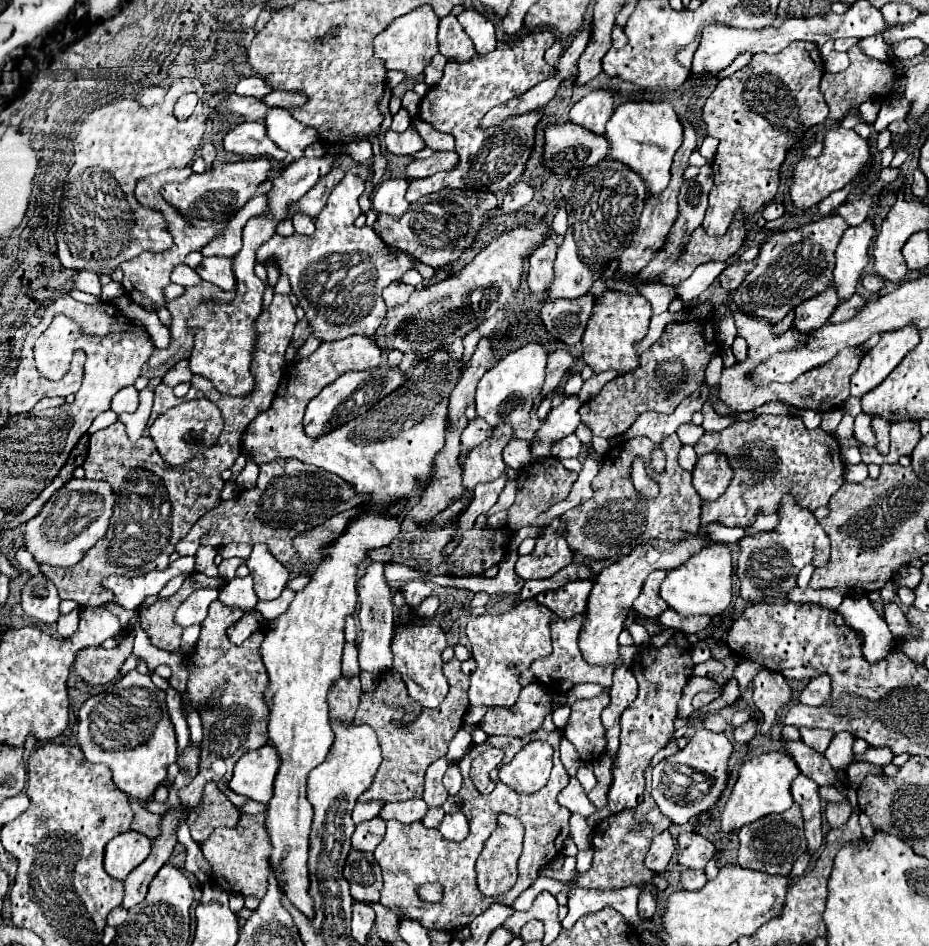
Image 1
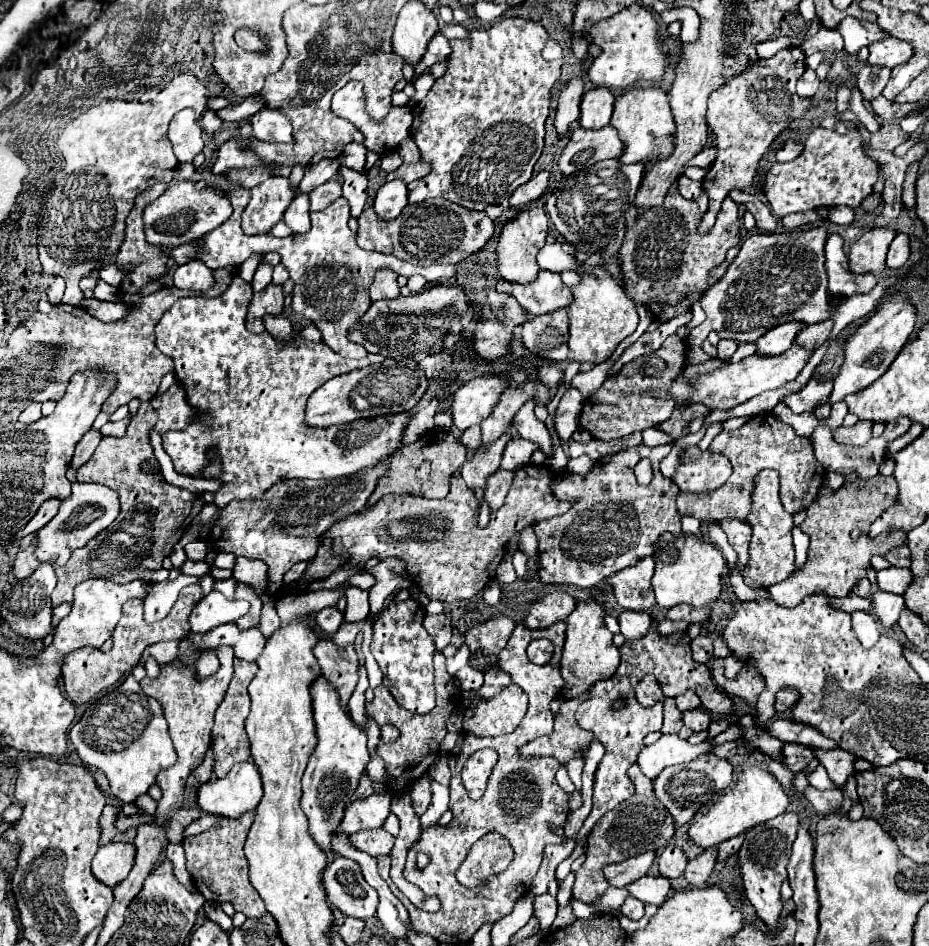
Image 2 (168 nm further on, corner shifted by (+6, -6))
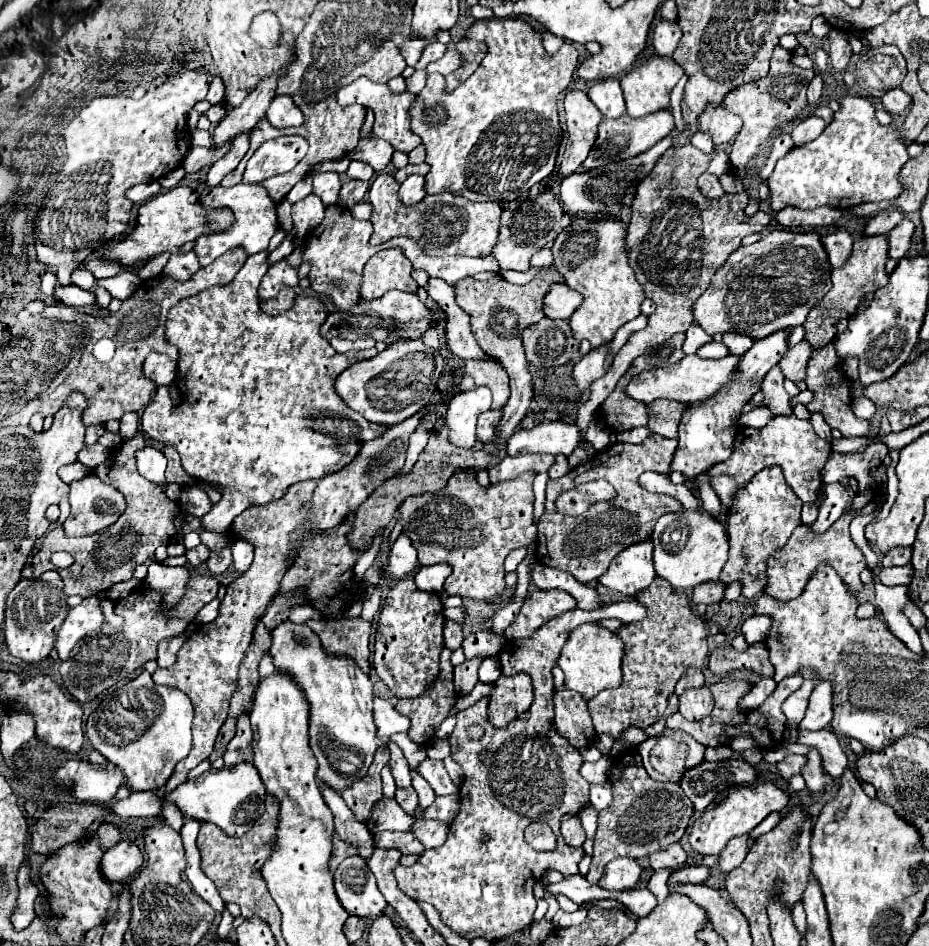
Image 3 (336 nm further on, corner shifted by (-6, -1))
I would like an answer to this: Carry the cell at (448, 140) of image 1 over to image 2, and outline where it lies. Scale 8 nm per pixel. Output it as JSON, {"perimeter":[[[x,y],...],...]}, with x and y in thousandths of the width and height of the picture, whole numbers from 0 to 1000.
{"perimeter":[[[437,145],[433,149],[433,155],[428,158],[428,162],[431,162],[435,172],[448,172],[448,170],[452,170],[452,160],[450,160],[450,155],[448,155],[443,145]]]}

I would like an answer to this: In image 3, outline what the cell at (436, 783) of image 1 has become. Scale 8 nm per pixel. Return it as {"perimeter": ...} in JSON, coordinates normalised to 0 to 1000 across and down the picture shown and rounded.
{"perimeter":[[[489,839],[489,841],[471,841],[471,844],[467,846],[467,850],[456,856],[456,865],[484,869],[487,863],[493,860],[493,852],[495,852],[493,839]]]}

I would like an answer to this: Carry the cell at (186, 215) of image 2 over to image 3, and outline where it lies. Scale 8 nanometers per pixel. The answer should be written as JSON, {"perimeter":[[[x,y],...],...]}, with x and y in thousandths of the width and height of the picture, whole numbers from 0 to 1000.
{"perimeter":[[[189,197],[177,205],[166,207],[164,211],[155,214],[149,220],[149,233],[146,233],[142,247],[131,256],[116,258],[110,273],[127,275],[131,279],[144,279],[151,275],[159,275],[161,271],[170,271],[174,266],[192,266],[194,260],[211,254],[217,247],[248,241],[250,224],[245,224],[245,220],[220,220],[220,216],[215,216],[215,211],[202,214],[205,207],[207,207],[205,197]]]}

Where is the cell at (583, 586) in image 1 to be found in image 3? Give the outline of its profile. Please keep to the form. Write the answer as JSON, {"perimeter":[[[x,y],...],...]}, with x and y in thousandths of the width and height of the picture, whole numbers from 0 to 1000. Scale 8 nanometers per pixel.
{"perimeter":[[[577,624],[560,643],[555,655],[547,662],[545,674],[568,674],[590,655],[620,643],[620,634],[607,624]]]}

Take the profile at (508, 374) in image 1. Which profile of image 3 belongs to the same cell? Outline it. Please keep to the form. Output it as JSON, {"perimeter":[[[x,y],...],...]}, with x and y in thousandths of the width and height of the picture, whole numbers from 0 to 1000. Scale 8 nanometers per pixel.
{"perimeter":[[[512,408],[504,414],[491,416],[480,436],[480,450],[484,452],[484,467],[497,474],[508,474],[512,467],[512,442],[530,431],[527,410]]]}

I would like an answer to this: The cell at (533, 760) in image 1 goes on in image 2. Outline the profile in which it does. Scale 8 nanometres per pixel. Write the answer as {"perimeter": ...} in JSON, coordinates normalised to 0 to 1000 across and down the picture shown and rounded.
{"perimeter":[[[624,735],[622,739],[611,739],[603,745],[603,752],[596,756],[596,773],[590,778],[583,778],[571,783],[571,788],[564,788],[560,796],[564,801],[573,799],[598,800],[603,807],[609,807],[616,800],[629,798],[633,794],[635,783],[639,781],[637,775],[624,771],[618,762],[618,754],[622,745],[633,735]]]}

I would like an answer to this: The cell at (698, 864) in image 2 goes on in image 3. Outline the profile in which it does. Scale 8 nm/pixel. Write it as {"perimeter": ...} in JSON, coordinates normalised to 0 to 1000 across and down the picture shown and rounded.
{"perimeter":[[[792,884],[792,886],[788,886],[784,892],[781,892],[781,896],[779,896],[779,901],[775,901],[775,907],[773,907],[773,918],[777,920],[777,922],[786,922],[786,920],[790,920],[794,913],[799,913],[799,909],[803,907],[803,884]]]}

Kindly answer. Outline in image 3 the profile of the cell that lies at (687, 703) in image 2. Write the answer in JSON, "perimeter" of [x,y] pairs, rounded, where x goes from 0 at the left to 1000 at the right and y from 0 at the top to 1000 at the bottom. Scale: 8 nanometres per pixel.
{"perimeter":[[[741,706],[738,710],[736,710],[736,715],[730,719],[730,723],[728,723],[728,734],[732,736],[732,734],[736,734],[741,727],[753,727],[753,725],[758,725],[758,712],[753,710],[753,708],[749,708],[749,706]]]}

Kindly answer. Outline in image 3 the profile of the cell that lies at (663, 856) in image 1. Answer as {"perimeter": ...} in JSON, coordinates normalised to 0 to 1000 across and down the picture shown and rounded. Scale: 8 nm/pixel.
{"perimeter":[[[663,907],[652,915],[650,926],[646,928],[644,934],[652,941],[678,941],[689,930],[691,920],[693,918],[687,913],[687,909]]]}

